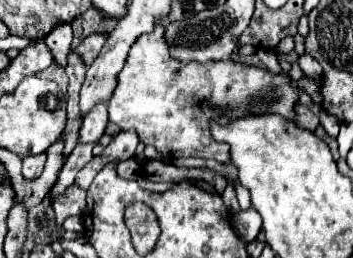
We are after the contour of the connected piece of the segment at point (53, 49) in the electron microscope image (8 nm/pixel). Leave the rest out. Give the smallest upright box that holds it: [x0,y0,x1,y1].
[45,24,73,68]

